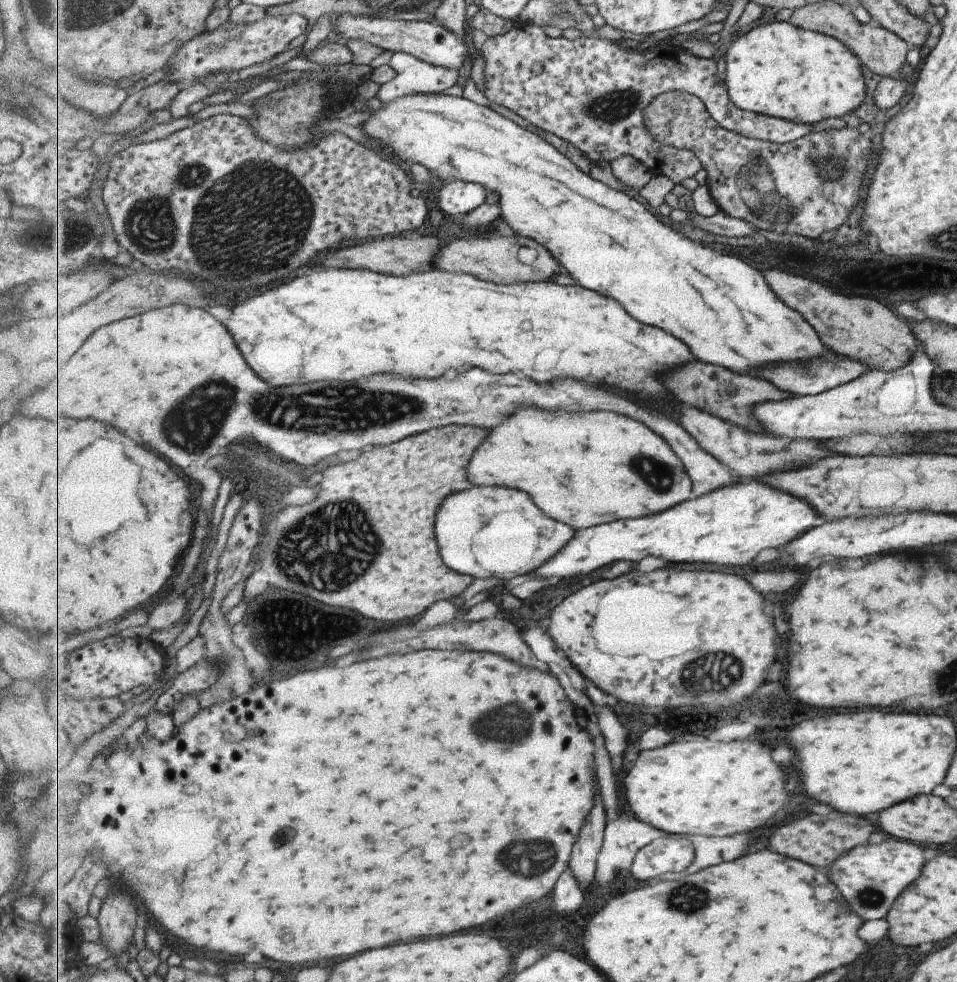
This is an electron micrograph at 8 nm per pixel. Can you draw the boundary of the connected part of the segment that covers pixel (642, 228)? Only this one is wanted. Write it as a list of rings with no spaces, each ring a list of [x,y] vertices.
[[[411,94],[399,98],[392,104],[383,105],[381,110],[376,112],[369,111],[369,117],[374,116],[381,120],[384,126],[390,128],[391,133],[388,140],[381,139],[382,147],[390,147],[393,151],[393,157],[399,157],[405,160],[408,164],[419,163],[424,165],[427,170],[434,176],[439,176],[443,180],[449,178],[461,178],[461,180],[471,180],[471,182],[479,182],[483,186],[487,186],[487,190],[495,190],[501,194],[501,206],[503,206],[502,219],[509,222],[508,226],[513,230],[514,234],[522,235],[533,239],[536,242],[545,246],[558,260],[559,264],[566,272],[573,274],[573,279],[585,288],[597,290],[601,294],[607,294],[609,298],[617,298],[619,302],[623,302],[623,306],[627,306],[627,310],[631,310],[631,314],[635,314],[635,318],[639,318],[641,322],[659,326],[671,334],[675,334],[677,338],[683,338],[683,342],[687,342],[691,346],[691,351],[695,350],[695,357],[697,360],[704,361],[713,365],[720,365],[727,369],[736,371],[737,373],[751,373],[758,376],[756,370],[765,365],[772,365],[779,362],[811,362],[813,358],[825,358],[825,360],[835,360],[837,354],[826,348],[822,340],[818,337],[817,331],[803,314],[799,314],[797,310],[793,310],[791,306],[787,306],[783,300],[777,298],[777,294],[769,285],[764,272],[749,266],[747,262],[717,252],[711,246],[705,246],[701,242],[695,242],[687,236],[683,236],[678,232],[677,227],[673,224],[665,224],[661,222],[647,206],[643,206],[639,200],[635,200],[633,196],[629,196],[627,192],[622,190],[613,190],[611,186],[593,180],[589,174],[581,171],[566,155],[552,146],[546,139],[543,139],[538,134],[533,134],[531,130],[519,126],[517,122],[501,116],[499,112],[491,110],[485,106],[479,106],[467,98],[457,98],[453,96],[443,95],[425,95],[425,94]]]

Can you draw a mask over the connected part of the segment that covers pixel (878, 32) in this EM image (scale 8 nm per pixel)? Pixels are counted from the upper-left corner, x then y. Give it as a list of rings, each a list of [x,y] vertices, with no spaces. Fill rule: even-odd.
[[[830,1],[809,4],[793,12],[790,23],[795,27],[814,31],[823,35],[831,36],[848,50],[851,50],[859,62],[863,64],[872,74],[879,77],[898,77],[898,72],[906,62],[905,57],[911,46],[907,45],[895,34],[884,30],[880,25],[874,23],[860,24],[851,14],[851,8],[837,5]]]

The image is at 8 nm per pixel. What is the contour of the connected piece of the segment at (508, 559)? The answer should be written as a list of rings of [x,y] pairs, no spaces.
[[[473,486],[471,490],[451,494],[439,508],[435,524],[447,566],[479,580],[497,577],[515,583],[524,579],[575,537],[573,527],[547,516],[527,492],[501,486]]]

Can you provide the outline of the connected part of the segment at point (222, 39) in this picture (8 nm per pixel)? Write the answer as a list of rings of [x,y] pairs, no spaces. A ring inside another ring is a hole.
[[[292,13],[279,17],[267,16],[264,20],[245,25],[233,25],[230,20],[223,23],[217,30],[203,32],[193,41],[187,42],[169,64],[171,73],[163,79],[181,82],[185,87],[197,82],[195,78],[207,76],[219,70],[237,71],[252,64],[261,64],[271,60],[287,47],[297,36],[301,36],[311,28],[310,20],[304,14]]]

